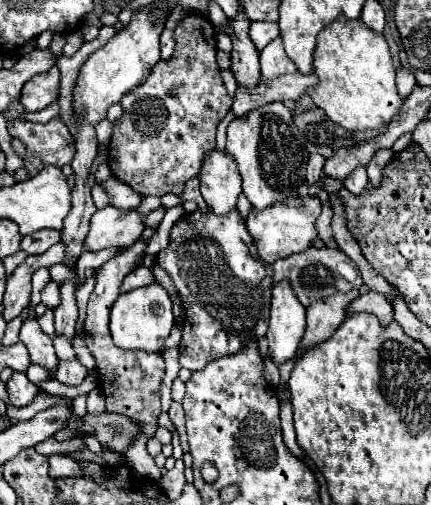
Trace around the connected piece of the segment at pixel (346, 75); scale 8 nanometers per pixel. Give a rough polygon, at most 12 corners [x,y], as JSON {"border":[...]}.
{"border":[[340,16],[318,34],[308,92],[346,130],[402,106],[382,34]]}

